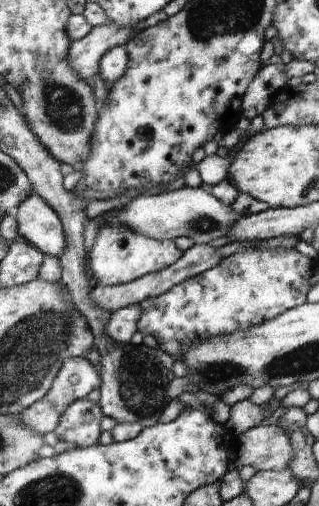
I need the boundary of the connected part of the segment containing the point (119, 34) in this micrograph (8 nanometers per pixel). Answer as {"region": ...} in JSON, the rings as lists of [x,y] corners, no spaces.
{"region":[[[108,22],[92,27],[83,39],[72,41],[68,56],[73,73],[77,73],[77,77],[87,85],[93,85],[101,57],[111,48],[123,46],[132,39],[135,35],[133,29],[134,27],[121,27],[117,23]]]}

